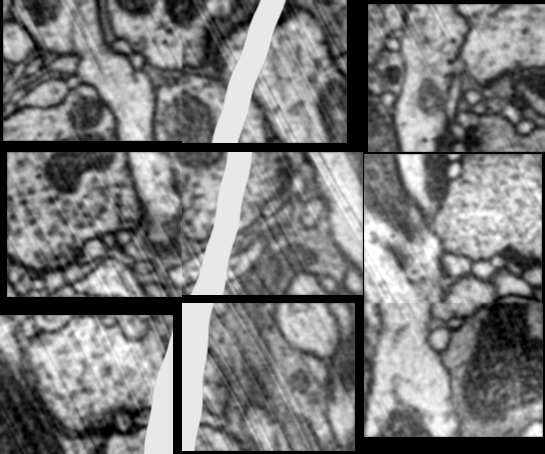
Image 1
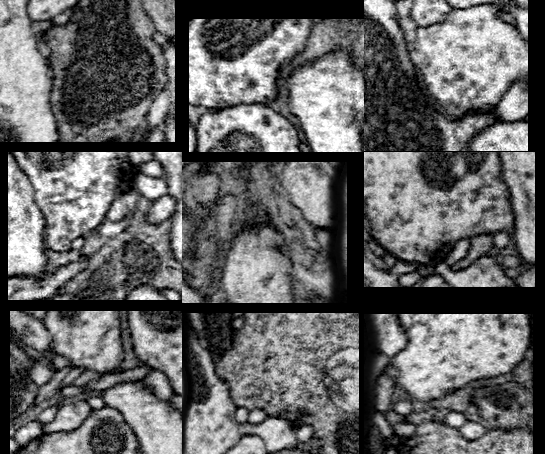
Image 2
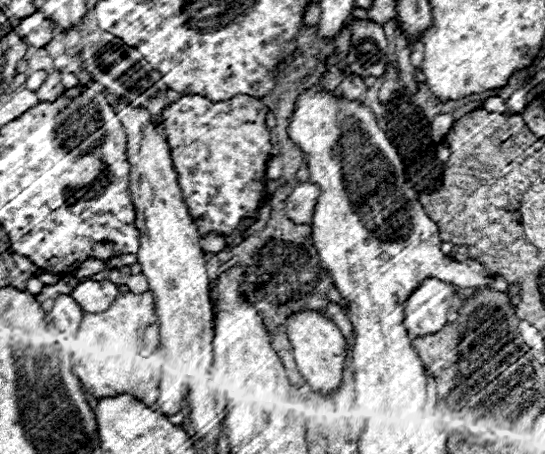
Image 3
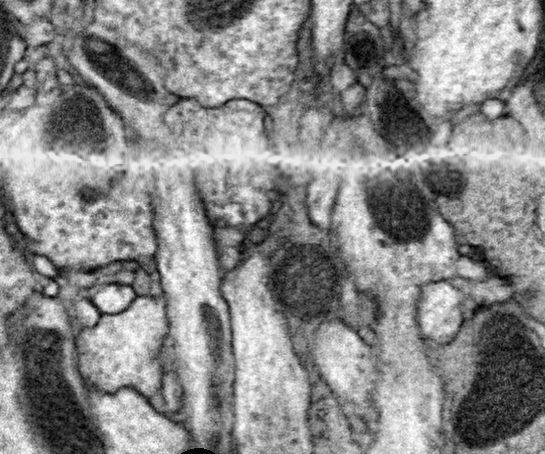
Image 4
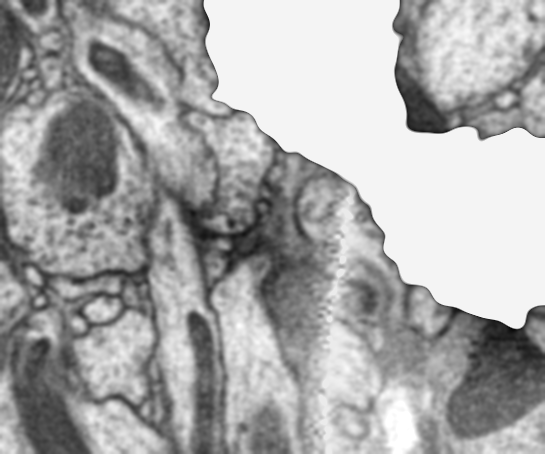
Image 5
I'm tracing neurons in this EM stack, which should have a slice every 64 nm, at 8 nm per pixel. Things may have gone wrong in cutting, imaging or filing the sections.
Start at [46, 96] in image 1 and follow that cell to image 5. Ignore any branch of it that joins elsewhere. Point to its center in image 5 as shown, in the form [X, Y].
[51, 70]

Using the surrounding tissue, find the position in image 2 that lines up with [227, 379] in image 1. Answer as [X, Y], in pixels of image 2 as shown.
[216, 235]

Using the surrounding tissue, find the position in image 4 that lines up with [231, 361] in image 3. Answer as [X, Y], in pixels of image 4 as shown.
[248, 360]

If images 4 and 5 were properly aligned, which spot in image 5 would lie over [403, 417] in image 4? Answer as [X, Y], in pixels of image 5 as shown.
[395, 408]

